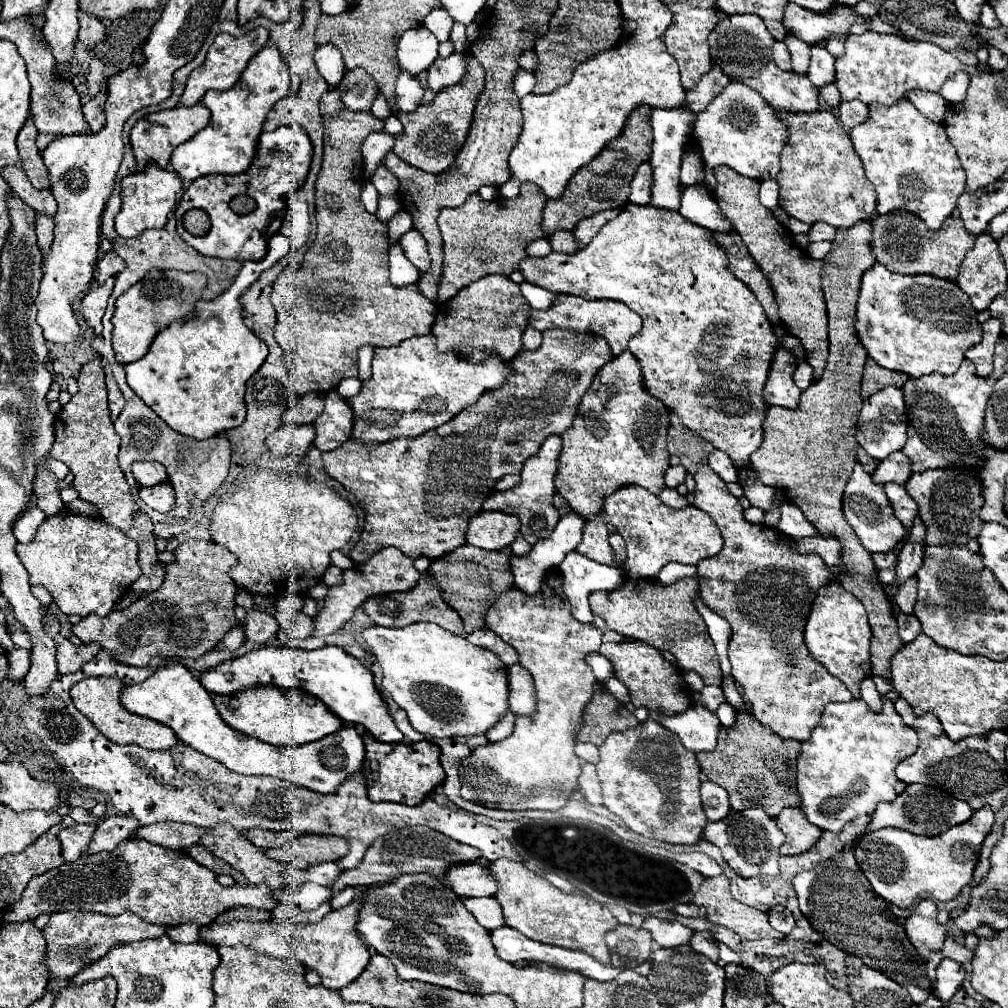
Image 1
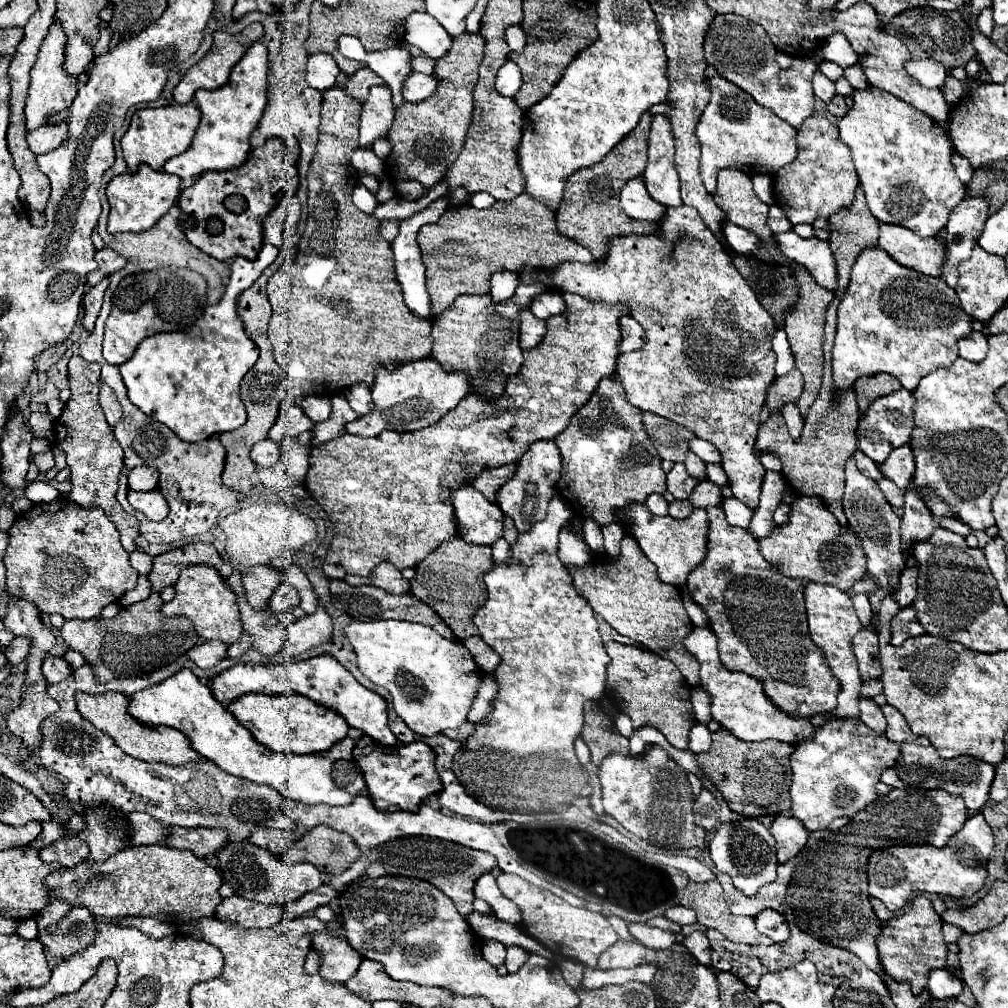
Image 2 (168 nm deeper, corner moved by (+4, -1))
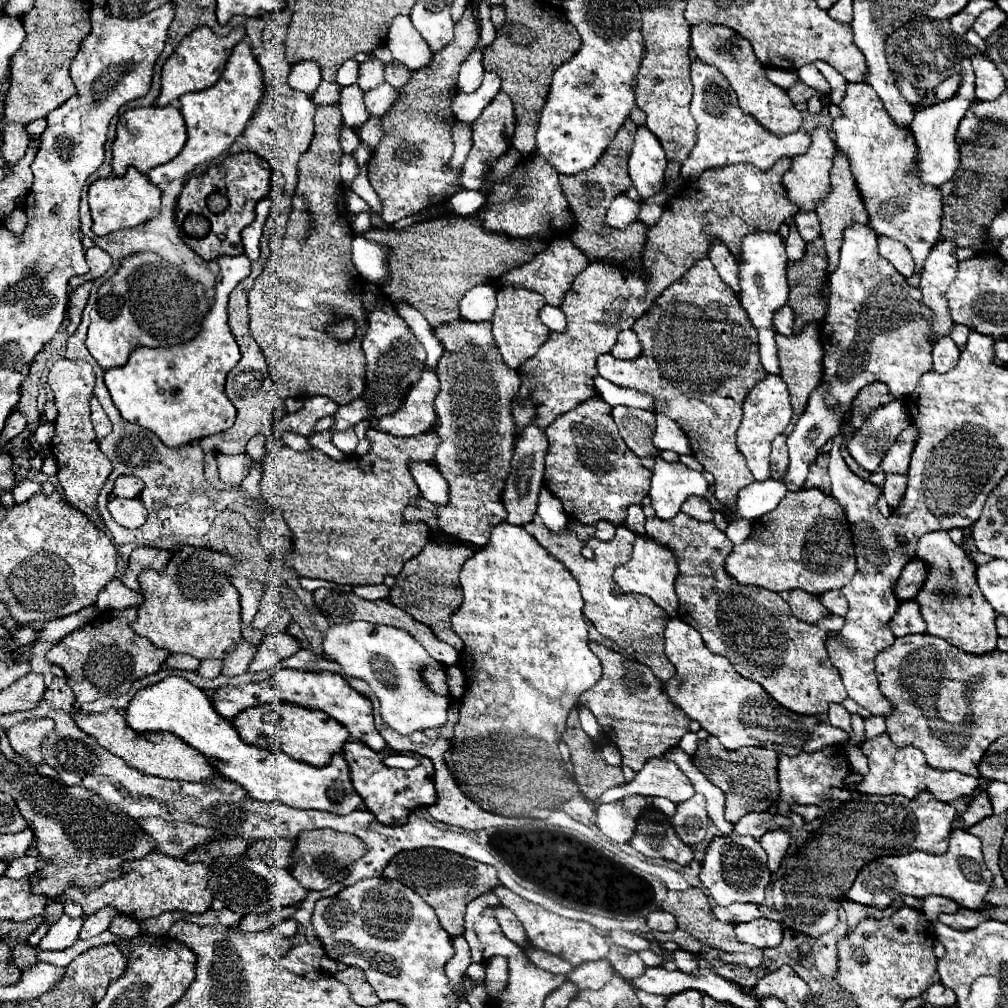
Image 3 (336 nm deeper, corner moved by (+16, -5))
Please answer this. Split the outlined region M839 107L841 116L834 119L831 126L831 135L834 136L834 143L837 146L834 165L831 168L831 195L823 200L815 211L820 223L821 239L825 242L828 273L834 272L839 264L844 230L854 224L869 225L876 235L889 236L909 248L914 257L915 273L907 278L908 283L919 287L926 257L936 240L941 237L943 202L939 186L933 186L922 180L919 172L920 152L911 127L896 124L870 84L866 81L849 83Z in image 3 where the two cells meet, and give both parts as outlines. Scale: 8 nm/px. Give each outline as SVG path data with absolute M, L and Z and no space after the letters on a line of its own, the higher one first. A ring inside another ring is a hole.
M866 81L849 83L839 107L841 116L832 121L831 135L834 136L837 151L844 154L845 159L848 159L857 192L860 193L861 203L868 213L869 228L872 228L876 235L889 236L909 248L912 257L914 257L915 273L912 277L907 278L908 283L919 287L920 275L926 257L936 240L941 237L943 202L939 186L933 186L922 180L919 172L920 152L911 127L902 127L896 124L896 121L888 114L887 108L884 108L880 96L870 84Z
M839 151L836 152L834 165L831 168L831 186L831 195L823 200L823 203L820 203L815 211L820 223L821 239L824 239L825 242L828 273L834 272L839 264L844 230L854 224L869 225L868 213L866 213L863 203L861 203L860 193L857 192L848 159L845 159L844 154Z

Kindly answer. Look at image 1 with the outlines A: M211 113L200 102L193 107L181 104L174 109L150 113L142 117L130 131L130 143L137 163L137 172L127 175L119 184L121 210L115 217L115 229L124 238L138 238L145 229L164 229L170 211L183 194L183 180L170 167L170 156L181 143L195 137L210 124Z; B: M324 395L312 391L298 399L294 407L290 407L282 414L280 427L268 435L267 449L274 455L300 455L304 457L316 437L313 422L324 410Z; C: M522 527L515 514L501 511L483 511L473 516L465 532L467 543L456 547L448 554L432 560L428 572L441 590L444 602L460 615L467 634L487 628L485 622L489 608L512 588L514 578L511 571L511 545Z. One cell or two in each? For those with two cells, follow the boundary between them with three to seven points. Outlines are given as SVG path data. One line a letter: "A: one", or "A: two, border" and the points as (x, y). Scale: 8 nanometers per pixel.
A: two, border (168, 168), (163, 168), (155, 161), (151, 161), (137, 172)
B: two, border (282, 423), (291, 425), (299, 425), (304, 422), (312, 423)
C: two, border (466, 543), (485, 549), (498, 549), (510, 546)

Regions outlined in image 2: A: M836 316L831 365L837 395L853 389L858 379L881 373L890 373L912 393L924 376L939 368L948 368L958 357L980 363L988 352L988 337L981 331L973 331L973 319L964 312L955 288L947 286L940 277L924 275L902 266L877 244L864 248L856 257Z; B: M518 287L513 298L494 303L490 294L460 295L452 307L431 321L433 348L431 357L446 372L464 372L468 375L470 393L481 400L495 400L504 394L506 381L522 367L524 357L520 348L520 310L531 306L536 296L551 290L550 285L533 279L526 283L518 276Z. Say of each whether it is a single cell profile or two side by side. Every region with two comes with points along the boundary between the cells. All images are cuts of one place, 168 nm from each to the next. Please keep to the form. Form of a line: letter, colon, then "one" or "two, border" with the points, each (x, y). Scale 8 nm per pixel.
A: two, border (972, 331), (956, 343), (959, 356)
B: one

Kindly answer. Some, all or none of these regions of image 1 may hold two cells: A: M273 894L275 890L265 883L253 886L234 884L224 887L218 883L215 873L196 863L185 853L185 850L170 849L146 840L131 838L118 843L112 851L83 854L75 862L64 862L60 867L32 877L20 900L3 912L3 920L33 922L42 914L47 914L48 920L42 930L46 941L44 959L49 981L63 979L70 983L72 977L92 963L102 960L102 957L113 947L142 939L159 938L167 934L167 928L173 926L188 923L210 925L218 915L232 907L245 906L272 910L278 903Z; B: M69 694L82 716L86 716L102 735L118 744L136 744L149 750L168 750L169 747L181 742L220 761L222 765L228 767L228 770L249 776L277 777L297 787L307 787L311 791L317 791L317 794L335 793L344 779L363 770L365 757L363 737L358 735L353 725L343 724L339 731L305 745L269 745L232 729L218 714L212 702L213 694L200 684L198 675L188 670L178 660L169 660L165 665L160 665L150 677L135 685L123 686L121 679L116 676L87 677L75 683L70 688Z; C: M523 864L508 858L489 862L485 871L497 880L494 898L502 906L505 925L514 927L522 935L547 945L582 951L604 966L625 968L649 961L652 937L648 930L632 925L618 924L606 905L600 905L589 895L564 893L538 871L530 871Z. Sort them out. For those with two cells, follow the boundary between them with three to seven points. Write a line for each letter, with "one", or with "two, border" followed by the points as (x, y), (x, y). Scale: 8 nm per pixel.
A: two, border (48, 915), (67, 910), (108, 915), (129, 911), (166, 928)
B: two, border (123, 686), (120, 689), (119, 701), (125, 708), (162, 722), (179, 741)
C: two, border (618, 925), (604, 935), (604, 942), (610, 953), (611, 965)

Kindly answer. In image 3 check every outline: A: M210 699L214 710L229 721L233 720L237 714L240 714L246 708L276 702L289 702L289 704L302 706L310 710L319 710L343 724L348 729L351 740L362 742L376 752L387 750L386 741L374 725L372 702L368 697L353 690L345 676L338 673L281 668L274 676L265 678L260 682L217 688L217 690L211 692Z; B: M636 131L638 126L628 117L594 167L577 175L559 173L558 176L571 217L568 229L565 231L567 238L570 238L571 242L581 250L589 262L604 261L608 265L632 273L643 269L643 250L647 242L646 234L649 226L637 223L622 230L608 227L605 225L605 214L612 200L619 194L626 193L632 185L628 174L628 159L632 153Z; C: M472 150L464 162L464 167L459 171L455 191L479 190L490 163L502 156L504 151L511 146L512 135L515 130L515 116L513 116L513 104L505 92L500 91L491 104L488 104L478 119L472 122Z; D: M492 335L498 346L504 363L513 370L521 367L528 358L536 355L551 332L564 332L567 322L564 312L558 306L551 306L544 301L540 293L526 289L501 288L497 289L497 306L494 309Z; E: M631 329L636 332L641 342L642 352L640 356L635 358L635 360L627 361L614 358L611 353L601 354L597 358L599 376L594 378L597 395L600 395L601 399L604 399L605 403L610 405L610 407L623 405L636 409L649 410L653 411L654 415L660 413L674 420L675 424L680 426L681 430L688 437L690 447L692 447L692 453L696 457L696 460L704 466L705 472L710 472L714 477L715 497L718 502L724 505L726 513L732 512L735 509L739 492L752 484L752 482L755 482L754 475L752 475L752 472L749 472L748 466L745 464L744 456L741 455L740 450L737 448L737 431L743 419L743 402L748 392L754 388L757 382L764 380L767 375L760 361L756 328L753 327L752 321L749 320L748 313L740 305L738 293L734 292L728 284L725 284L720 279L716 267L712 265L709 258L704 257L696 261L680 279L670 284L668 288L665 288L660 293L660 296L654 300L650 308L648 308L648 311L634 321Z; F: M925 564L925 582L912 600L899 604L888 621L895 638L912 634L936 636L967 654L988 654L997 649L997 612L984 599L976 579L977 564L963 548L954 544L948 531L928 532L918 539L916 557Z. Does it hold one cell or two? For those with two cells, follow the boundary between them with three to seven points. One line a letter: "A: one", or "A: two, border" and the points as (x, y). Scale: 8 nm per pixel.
A: one
B: one
C: one
D: two, border (546, 302), (539, 309), (538, 316), (551, 331)
E: two, border (599, 375), (622, 387), (629, 387), (647, 394), (653, 400), (653, 410)
F: two, border (914, 599), (921, 616), (926, 632)

